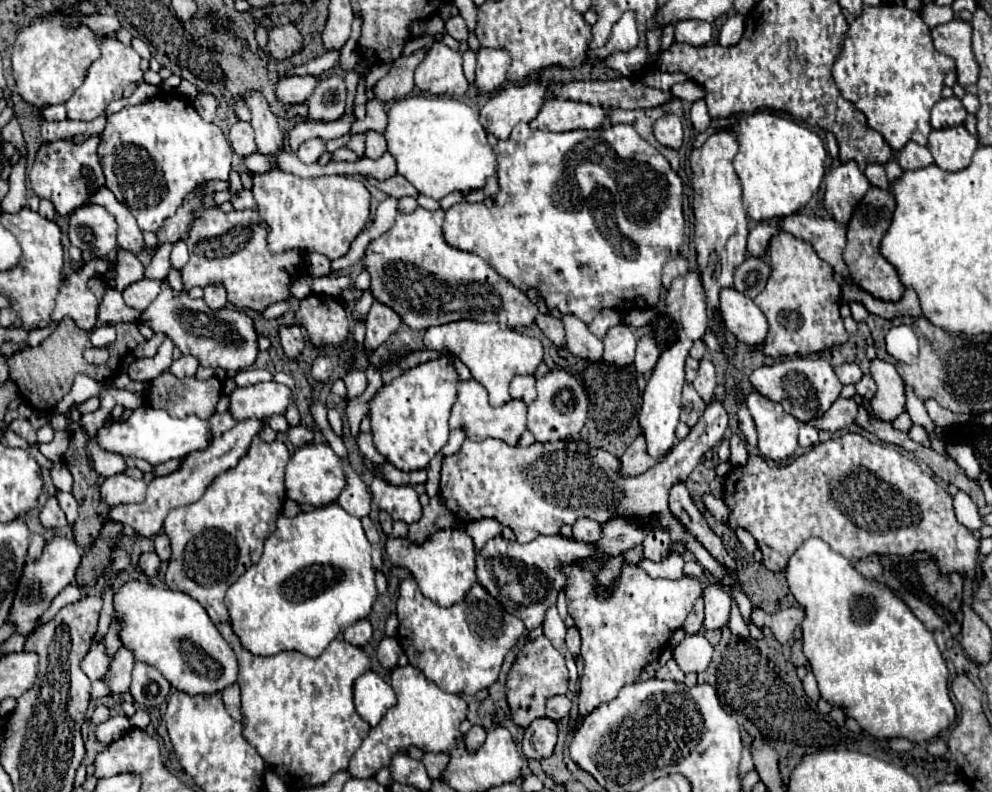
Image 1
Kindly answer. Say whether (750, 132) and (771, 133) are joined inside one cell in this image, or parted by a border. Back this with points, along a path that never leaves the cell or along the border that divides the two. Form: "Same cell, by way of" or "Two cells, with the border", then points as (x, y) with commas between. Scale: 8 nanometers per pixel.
Same cell, by way of (762, 126)

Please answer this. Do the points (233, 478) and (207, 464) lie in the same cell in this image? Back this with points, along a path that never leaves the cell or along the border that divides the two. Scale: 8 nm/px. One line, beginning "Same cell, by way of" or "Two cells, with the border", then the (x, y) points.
Two cells, with the border (194, 502), (202, 497), (206, 487), (210, 485), (214, 477), (238, 464), (238, 461), (246, 455), (246, 451), (251, 443)

